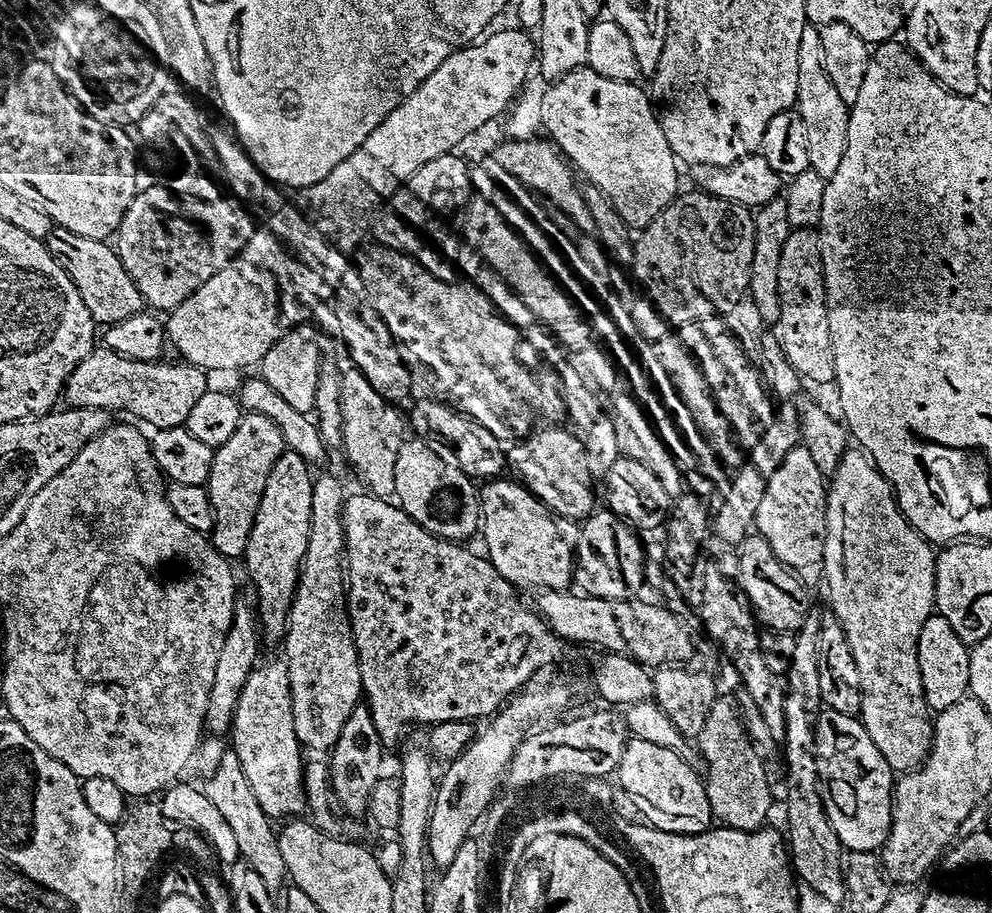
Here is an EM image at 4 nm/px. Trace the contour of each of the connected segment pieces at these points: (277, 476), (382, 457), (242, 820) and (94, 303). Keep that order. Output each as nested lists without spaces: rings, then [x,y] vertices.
[[[284,451],[274,462],[270,478],[254,518],[254,526],[246,542],[242,563],[248,567],[252,588],[256,591],[256,604],[260,607],[258,624],[270,639],[279,641],[284,635],[288,619],[288,607],[292,605],[292,594],[296,591],[298,569],[303,561],[310,534],[310,510],[312,509],[313,473],[308,461],[298,454]]]
[[[348,366],[340,372],[340,431],[339,439],[344,439],[344,456],[356,467],[358,475],[364,479],[369,493],[385,498],[393,495],[394,462],[397,461],[402,437],[406,432],[406,422],[400,418],[395,403],[381,398],[374,386],[362,378],[357,368]]]
[[[224,750],[220,756],[220,765],[212,772],[212,777],[202,784],[206,798],[210,798],[210,802],[214,802],[214,806],[220,813],[222,818],[230,825],[230,831],[234,833],[234,838],[238,842],[238,850],[240,851],[240,859],[250,862],[252,869],[258,874],[258,878],[262,878],[262,882],[266,882],[266,890],[270,893],[279,893],[278,890],[283,886],[288,871],[282,862],[282,850],[278,850],[278,842],[276,841],[278,832],[274,827],[273,821],[264,813],[262,806],[258,806],[258,798],[254,798],[254,790],[250,790],[250,782],[246,782],[246,774],[242,774],[242,764],[238,762],[238,756],[230,750]]]
[[[53,227],[46,243],[58,266],[62,266],[70,282],[74,282],[82,302],[86,302],[86,310],[90,310],[97,325],[117,324],[145,311],[144,296],[138,290],[138,286],[134,286],[130,274],[126,274],[126,266],[122,266],[111,243],[94,238],[82,238],[82,234],[74,234],[70,230],[57,227]]]

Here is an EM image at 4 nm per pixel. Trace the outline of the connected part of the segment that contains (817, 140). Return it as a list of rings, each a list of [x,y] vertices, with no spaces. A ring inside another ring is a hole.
[[[809,22],[805,23],[802,42],[798,42],[798,94],[794,108],[800,113],[802,122],[806,122],[809,169],[827,182],[834,174],[834,170],[838,170],[842,154],[846,150],[850,105],[842,102],[838,90],[834,90],[834,82],[830,82],[824,64],[820,61],[821,58],[822,38],[819,27]]]

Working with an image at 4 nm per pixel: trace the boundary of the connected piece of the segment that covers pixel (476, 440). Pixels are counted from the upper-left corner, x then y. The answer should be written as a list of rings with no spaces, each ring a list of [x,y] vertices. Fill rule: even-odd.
[[[420,398],[416,409],[410,418],[410,428],[414,431],[415,439],[422,441],[442,462],[454,464],[465,476],[484,482],[489,478],[496,478],[506,468],[506,448],[500,445],[500,440],[491,432],[488,424],[480,424],[463,412],[447,406],[431,398]]]

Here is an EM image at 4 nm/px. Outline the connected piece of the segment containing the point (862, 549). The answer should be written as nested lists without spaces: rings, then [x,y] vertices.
[[[856,446],[849,447],[844,455],[841,456],[835,468],[831,469],[830,479],[826,484],[824,526],[824,570],[822,580],[828,583],[828,604],[832,607],[829,608],[831,615],[836,617],[844,631],[846,642],[850,646],[850,654],[854,654],[854,666],[858,666],[858,678],[856,679],[856,683],[860,686],[860,714],[858,718],[864,723],[866,734],[870,734],[870,739],[874,742],[874,746],[878,746],[882,758],[886,758],[888,765],[897,773],[902,774],[907,770],[915,769],[927,756],[928,749],[932,745],[933,721],[930,719],[928,703],[924,700],[916,647],[918,646],[918,634],[922,630],[926,618],[930,618],[934,614],[936,607],[936,552],[933,545],[925,540],[908,523],[908,519],[901,514],[900,508],[896,504],[892,485],[888,483],[886,477],[879,472],[871,459]]]

